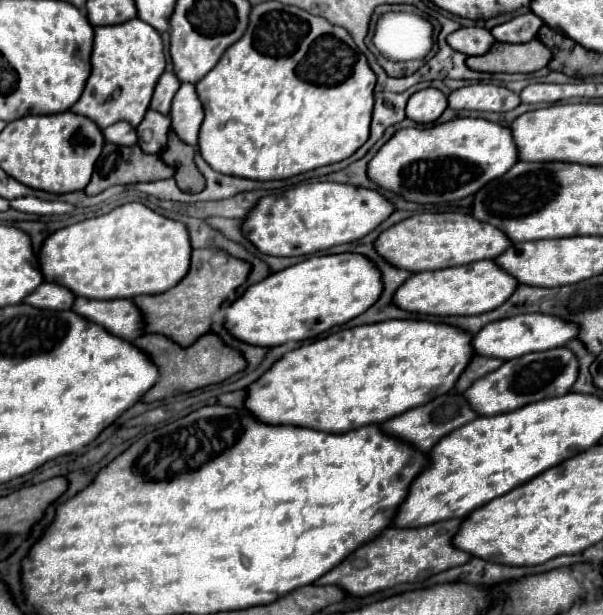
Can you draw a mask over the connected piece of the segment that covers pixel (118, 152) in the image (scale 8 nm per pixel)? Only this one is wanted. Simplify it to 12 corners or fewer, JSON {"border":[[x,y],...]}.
{"border":[[107,143],[85,187],[99,195],[113,185],[175,175],[159,155]]}

